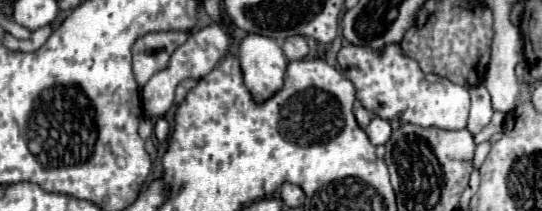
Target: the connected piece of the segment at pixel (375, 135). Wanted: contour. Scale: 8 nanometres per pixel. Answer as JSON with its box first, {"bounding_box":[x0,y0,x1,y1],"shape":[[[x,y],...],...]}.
{"bounding_box":[366,117,392,145],"shape":[[[374,117],[370,121],[370,125],[366,127],[366,135],[368,135],[368,139],[370,139],[372,145],[384,145],[386,139],[390,139],[390,133],[392,133],[392,127],[382,117]]]}

